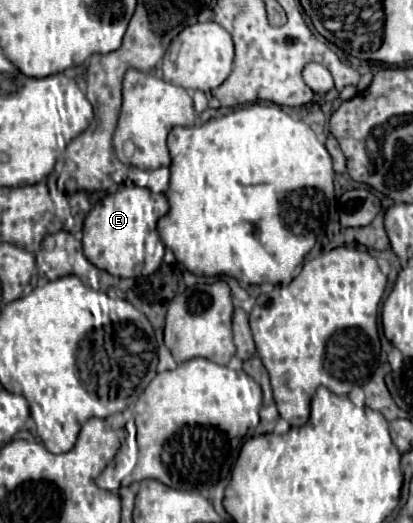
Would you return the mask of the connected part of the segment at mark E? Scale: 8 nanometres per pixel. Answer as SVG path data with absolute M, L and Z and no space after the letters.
M120 185L114 194L108 194L84 220L84 256L98 268L112 276L132 278L148 276L163 263L165 246L156 230L158 220L169 210L167 198L152 195L148 188Z

